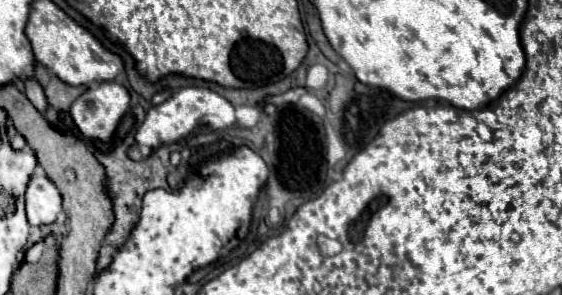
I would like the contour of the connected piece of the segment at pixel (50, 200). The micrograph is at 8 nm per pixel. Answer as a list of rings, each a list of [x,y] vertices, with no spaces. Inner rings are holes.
[[[34,174],[26,190],[26,216],[32,226],[52,224],[62,210],[62,196],[58,188],[44,174]]]

